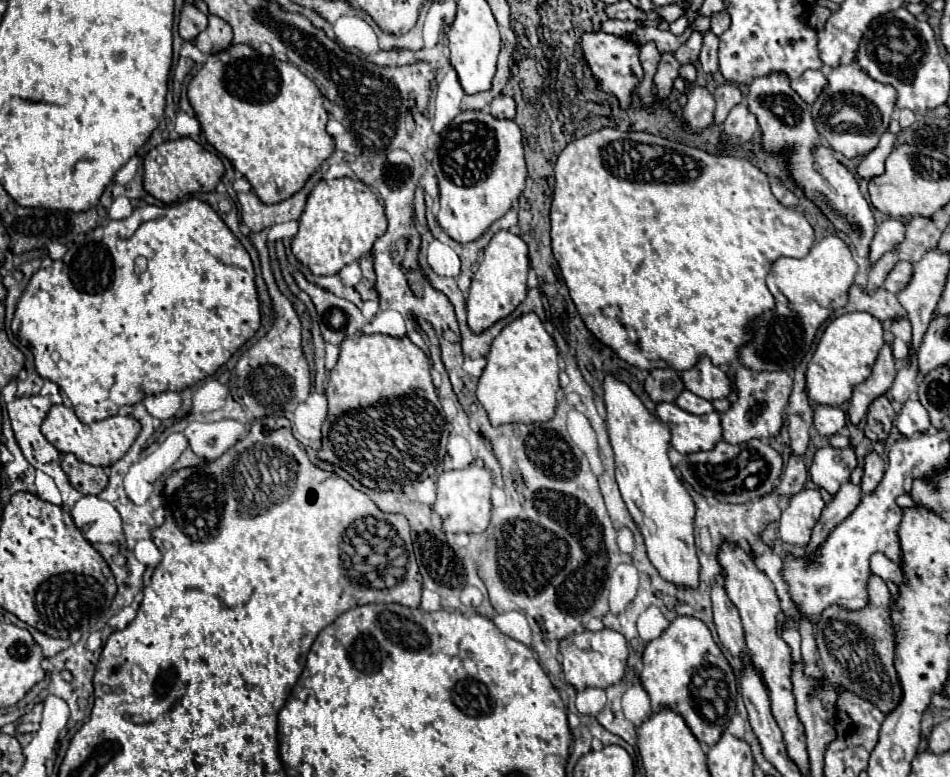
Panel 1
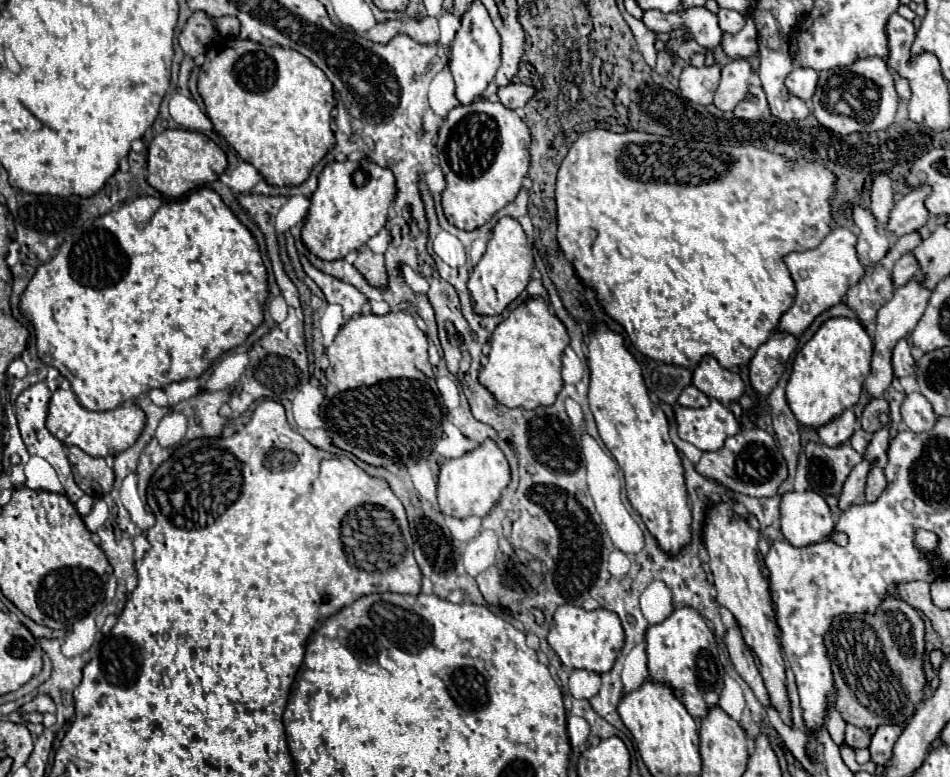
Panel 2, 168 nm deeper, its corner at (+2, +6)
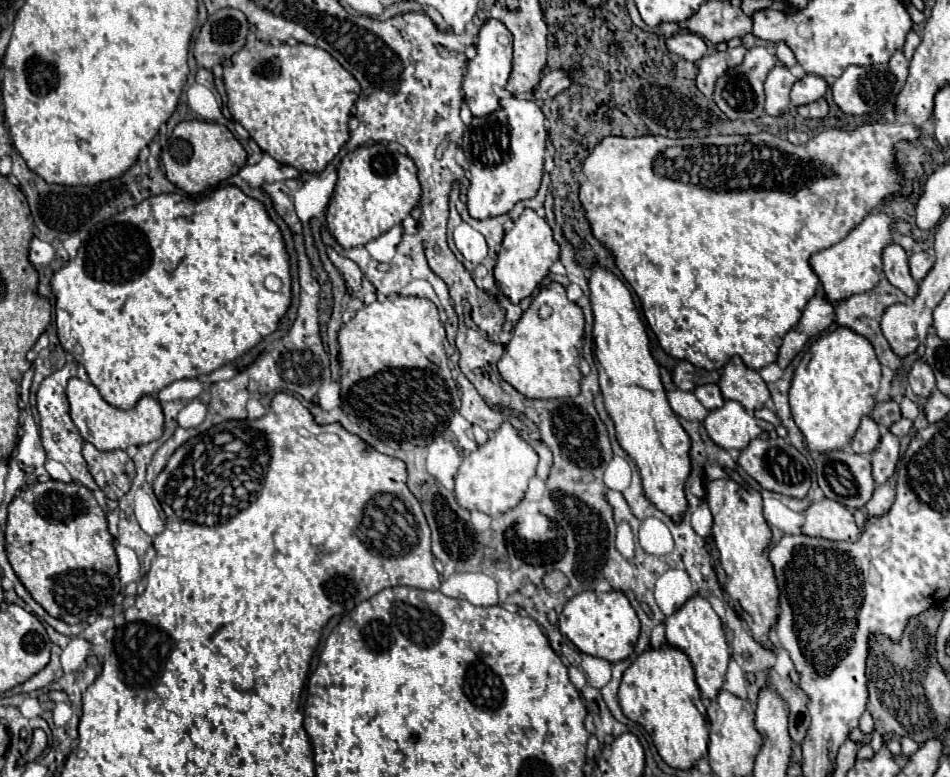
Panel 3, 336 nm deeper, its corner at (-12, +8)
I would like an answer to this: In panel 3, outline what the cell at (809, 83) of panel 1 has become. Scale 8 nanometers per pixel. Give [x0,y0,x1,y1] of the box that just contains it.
[790,74,828,106]

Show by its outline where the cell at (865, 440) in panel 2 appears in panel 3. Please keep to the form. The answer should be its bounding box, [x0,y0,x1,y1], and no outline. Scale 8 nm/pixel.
[890,418,912,438]

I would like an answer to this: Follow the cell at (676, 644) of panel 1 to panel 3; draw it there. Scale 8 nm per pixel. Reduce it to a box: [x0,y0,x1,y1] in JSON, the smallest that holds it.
[664,596,730,700]

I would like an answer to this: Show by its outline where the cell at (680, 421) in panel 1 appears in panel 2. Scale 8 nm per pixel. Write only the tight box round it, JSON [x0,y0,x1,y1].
[676,400,740,452]

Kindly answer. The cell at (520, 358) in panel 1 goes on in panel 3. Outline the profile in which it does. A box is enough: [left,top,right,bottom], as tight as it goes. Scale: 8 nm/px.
[498,282,584,400]

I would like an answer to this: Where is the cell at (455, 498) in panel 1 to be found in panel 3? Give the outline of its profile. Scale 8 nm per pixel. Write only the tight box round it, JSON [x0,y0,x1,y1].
[456,422,536,516]

